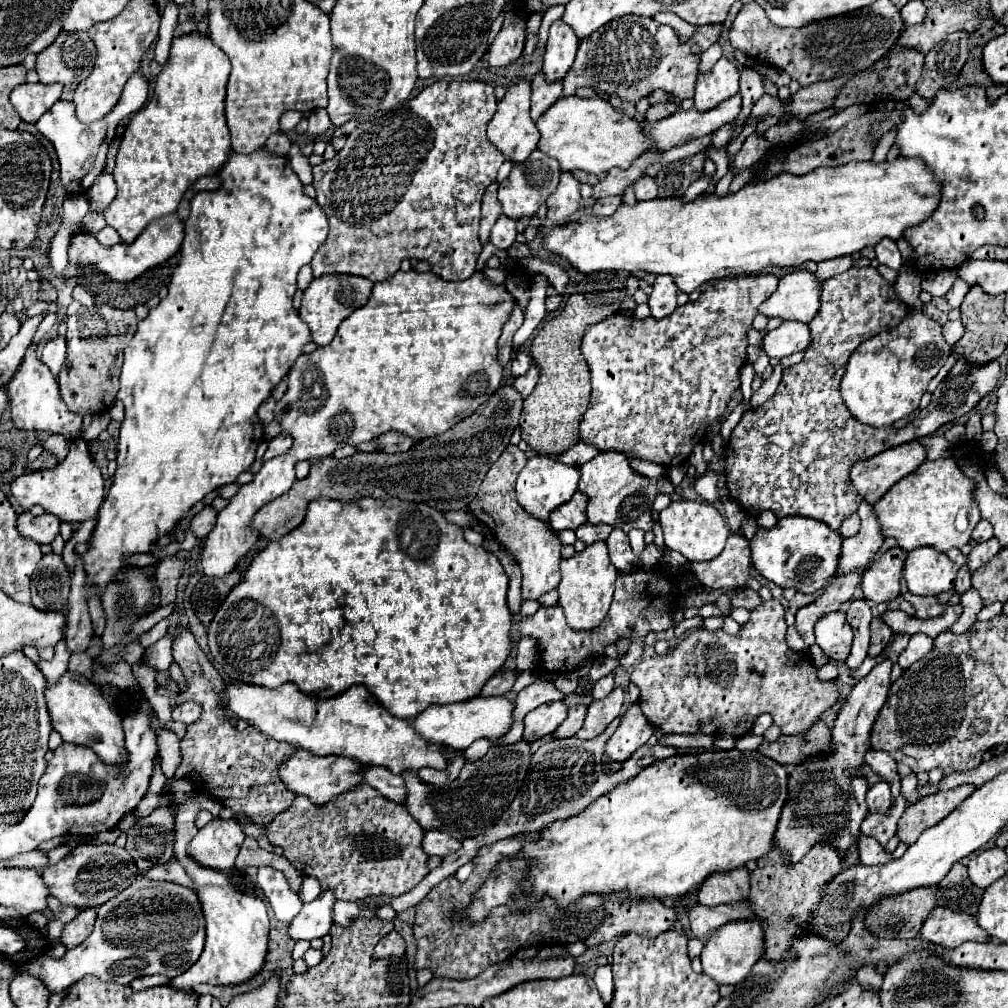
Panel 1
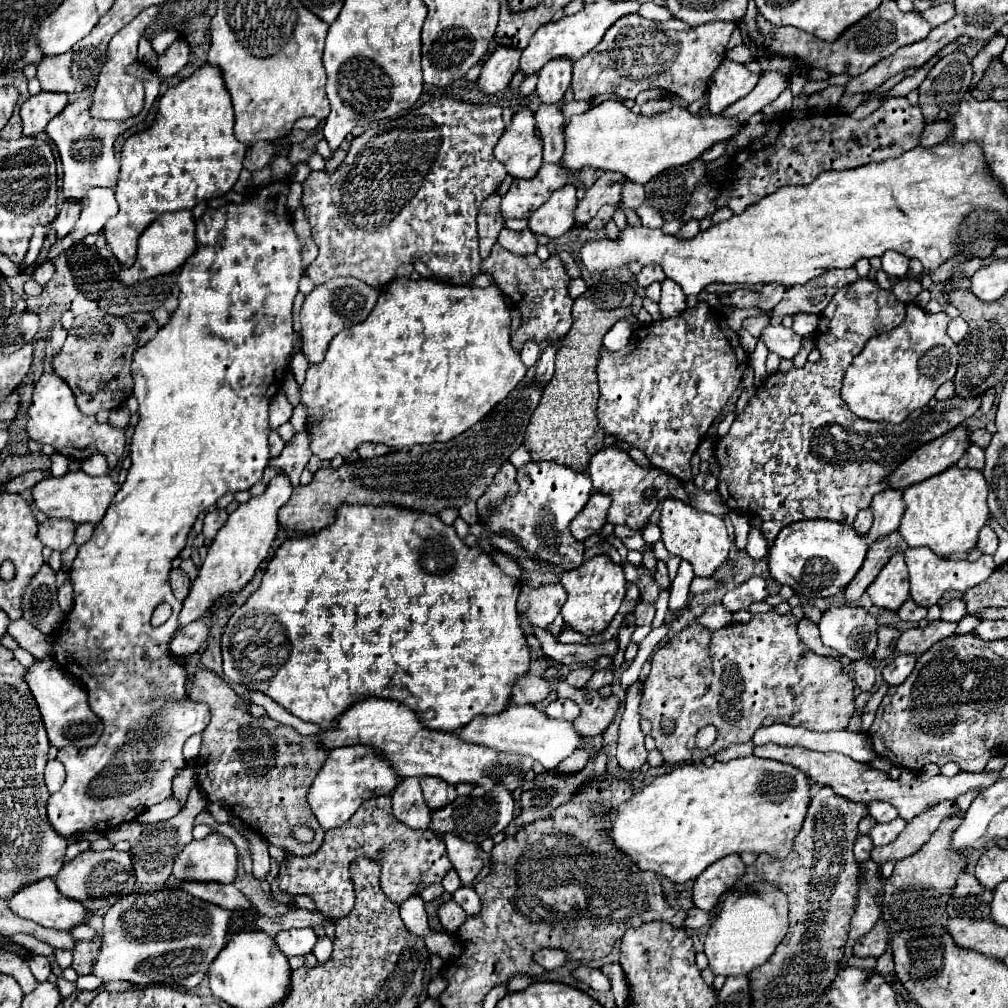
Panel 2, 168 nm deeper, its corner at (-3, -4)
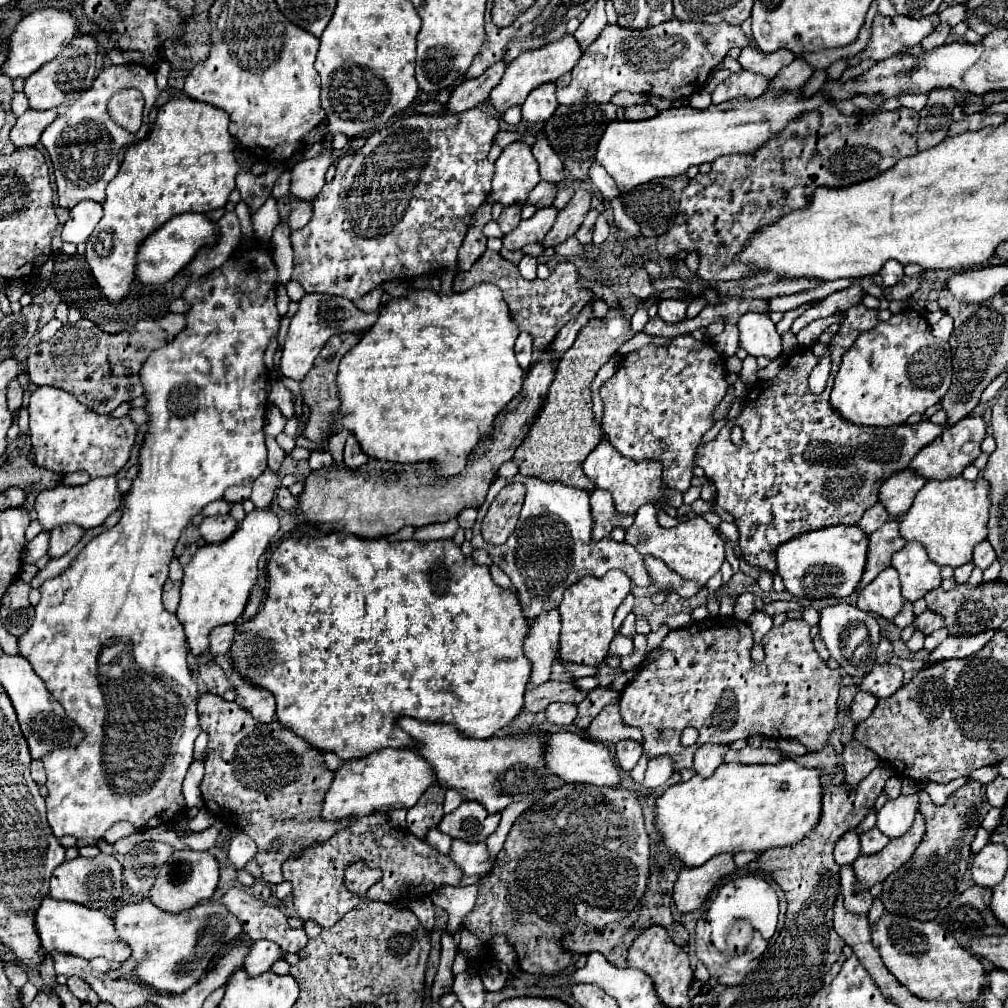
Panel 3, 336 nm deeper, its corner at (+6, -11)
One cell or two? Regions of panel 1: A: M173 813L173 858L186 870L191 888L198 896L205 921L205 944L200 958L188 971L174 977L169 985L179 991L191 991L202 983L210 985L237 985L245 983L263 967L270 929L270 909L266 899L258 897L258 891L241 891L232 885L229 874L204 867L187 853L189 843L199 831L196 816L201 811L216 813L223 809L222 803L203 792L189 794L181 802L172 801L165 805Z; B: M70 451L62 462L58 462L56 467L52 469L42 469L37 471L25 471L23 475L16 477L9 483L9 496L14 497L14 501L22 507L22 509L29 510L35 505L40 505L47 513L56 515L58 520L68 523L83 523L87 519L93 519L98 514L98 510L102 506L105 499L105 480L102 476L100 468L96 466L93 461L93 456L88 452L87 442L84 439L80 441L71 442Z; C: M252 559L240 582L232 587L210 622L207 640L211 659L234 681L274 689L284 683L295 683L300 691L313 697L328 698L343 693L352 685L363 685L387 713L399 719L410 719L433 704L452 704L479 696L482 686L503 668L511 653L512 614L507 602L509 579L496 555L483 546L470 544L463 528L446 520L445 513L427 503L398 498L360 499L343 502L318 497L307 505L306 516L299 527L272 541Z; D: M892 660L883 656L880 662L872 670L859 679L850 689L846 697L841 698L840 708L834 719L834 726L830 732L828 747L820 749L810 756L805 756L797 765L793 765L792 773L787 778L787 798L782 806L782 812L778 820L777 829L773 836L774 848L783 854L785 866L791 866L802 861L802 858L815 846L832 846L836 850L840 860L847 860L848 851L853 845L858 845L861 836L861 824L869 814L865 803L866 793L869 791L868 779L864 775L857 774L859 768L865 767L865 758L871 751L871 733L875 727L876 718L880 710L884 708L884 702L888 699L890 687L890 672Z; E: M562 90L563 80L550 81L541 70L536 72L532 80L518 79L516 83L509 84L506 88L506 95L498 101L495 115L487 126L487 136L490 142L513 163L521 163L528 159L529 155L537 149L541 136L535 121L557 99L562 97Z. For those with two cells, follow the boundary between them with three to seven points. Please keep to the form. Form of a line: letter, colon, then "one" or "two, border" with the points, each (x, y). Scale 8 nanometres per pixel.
A: one
B: one
C: one
D: one
E: two, border (531, 80), (529, 112), (534, 121)

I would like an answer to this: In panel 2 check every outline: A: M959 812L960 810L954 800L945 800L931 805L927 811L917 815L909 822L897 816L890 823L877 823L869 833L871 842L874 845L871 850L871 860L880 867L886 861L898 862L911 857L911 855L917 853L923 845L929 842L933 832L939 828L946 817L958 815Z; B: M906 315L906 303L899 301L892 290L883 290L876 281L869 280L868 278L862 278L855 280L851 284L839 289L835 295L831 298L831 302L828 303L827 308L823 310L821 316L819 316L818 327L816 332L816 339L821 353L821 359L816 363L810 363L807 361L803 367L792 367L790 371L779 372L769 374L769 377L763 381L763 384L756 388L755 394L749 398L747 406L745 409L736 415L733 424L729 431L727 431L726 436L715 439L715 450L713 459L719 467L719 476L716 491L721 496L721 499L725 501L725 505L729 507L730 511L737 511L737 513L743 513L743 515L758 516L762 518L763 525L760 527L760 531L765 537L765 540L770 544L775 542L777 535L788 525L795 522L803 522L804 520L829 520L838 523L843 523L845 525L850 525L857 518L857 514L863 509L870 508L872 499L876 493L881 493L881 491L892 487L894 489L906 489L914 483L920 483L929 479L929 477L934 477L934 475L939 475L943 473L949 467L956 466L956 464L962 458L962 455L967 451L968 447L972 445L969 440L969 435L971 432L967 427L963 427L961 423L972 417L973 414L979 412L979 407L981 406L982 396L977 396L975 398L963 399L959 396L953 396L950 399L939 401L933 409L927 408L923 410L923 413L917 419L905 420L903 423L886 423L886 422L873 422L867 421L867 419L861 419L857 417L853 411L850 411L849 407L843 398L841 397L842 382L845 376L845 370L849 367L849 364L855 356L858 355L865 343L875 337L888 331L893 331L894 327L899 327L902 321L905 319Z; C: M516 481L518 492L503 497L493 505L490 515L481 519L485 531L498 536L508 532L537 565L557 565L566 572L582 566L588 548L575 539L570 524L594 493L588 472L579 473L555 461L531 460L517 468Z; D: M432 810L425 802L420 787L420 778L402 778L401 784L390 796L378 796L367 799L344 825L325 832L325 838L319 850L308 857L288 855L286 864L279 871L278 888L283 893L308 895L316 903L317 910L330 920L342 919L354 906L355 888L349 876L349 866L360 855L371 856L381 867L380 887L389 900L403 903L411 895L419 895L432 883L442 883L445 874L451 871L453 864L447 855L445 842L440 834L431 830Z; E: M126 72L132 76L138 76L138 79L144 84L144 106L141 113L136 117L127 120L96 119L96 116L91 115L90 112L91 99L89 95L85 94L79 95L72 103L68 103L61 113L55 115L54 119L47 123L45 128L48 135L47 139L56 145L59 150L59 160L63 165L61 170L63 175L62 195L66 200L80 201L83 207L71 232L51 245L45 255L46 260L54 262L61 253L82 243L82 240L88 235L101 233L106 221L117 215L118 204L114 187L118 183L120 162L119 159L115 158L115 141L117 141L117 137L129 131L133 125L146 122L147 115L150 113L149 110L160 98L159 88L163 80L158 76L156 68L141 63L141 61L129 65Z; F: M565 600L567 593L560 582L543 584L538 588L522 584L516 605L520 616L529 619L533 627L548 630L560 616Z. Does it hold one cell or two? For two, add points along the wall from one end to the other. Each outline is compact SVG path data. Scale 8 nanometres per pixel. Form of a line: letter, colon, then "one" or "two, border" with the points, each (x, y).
A: two, border (908, 822), (891, 842), (874, 846)
B: two, border (960, 424), (919, 446), (889, 476), (887, 480), (888, 486)
C: one
D: two, border (391, 795), (391, 811), (400, 822), (413, 828), (430, 830)
E: two, border (113, 188), (93, 187), (80, 201)
F: one

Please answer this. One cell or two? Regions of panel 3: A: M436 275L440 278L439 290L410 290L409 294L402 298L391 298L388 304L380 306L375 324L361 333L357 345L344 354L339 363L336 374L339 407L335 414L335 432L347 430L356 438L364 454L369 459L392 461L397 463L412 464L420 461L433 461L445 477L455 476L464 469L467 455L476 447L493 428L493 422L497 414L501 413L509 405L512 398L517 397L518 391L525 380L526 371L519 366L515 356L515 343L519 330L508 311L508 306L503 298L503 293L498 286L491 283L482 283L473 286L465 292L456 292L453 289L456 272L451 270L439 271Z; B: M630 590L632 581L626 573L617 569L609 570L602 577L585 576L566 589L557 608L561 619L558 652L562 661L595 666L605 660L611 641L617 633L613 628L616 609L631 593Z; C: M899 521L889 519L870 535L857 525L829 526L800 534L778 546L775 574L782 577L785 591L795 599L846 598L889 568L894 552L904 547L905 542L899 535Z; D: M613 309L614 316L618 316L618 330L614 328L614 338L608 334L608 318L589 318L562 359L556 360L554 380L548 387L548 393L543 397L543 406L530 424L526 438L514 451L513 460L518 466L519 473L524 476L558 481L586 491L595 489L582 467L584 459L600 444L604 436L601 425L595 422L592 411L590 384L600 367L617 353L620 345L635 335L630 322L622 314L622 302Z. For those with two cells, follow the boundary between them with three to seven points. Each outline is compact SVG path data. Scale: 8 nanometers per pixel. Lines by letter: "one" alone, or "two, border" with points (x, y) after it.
A: one
B: one
C: two, border (868, 535), (864, 569), (857, 584), (858, 589)
D: one

